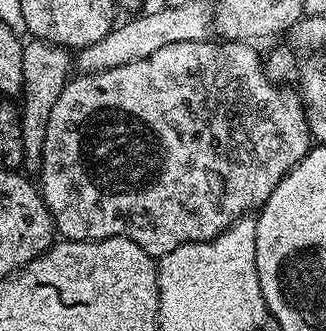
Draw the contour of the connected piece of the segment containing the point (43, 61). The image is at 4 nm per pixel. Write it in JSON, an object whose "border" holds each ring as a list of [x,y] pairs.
{"border":[[[30,39],[23,44],[22,54],[24,55],[24,87],[20,98],[20,112],[26,156],[25,168],[37,170],[42,164],[44,139],[48,139],[48,115],[52,115],[52,107],[56,107],[56,99],[60,99],[60,91],[64,91],[66,82],[72,76],[72,53],[63,45]]]}

